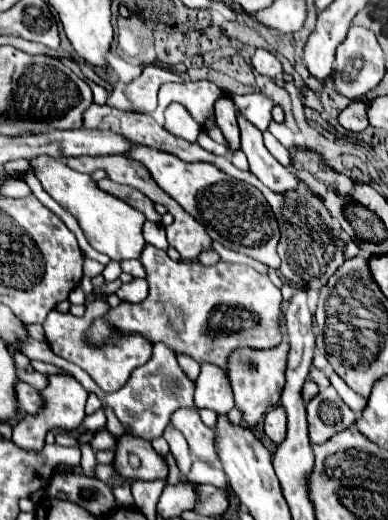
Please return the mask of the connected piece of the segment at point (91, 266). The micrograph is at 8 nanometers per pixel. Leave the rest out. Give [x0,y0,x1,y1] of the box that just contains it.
[83,258,104,278]

